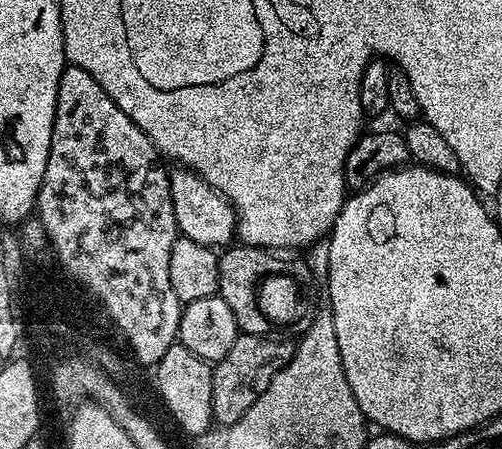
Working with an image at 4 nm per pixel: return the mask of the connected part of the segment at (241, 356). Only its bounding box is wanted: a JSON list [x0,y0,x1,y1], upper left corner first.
[213,333,294,427]

